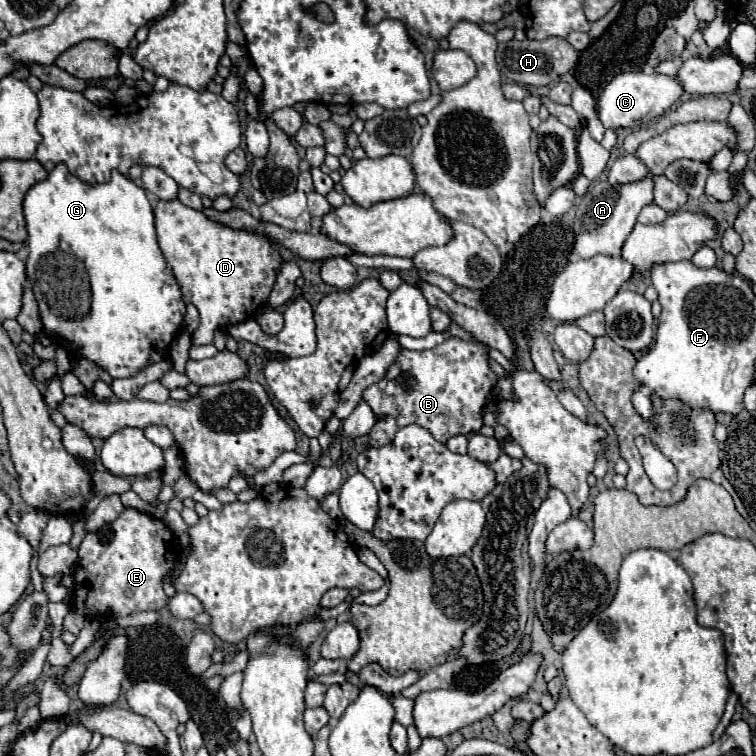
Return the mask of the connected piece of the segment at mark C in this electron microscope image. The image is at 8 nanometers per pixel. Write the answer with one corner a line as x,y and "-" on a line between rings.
624,72
608,82
598,98
598,118
604,128
636,128
640,122
650,122
662,116
678,98
682,96
682,86
674,76
644,74
644,72

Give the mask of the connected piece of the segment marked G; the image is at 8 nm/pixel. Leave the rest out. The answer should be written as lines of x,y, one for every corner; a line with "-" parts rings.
58,164
46,180
28,190
24,216
30,250
26,274
44,328
60,336
68,352
92,360
112,378
130,378
148,364
166,360
172,340
182,330
186,304
156,242
154,210
146,192
118,170
112,172
110,182
88,186
68,174
64,164

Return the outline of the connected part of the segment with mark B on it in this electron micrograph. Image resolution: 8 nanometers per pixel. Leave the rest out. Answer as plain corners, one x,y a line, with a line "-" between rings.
448,338
432,350
424,350
424,352
402,350
398,360
388,368
386,376
364,390
364,400
368,402
368,406
378,418
370,432
370,446
390,444
396,432
408,424
418,424
426,428
442,444
456,434
478,432
482,428
480,410
494,384
496,384
496,374
488,366
488,352
484,350
482,344
466,342
462,338

